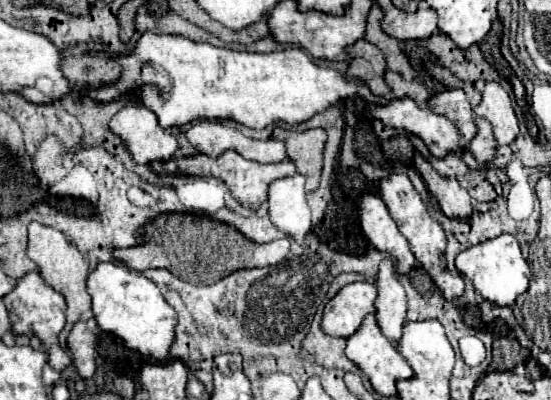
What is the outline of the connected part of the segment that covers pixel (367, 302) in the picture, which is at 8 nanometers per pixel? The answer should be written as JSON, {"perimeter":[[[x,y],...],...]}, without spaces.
{"perimeter":[[[373,283],[345,285],[327,305],[321,327],[333,337],[351,337],[365,315],[373,313],[373,301],[377,299],[377,287]]]}

